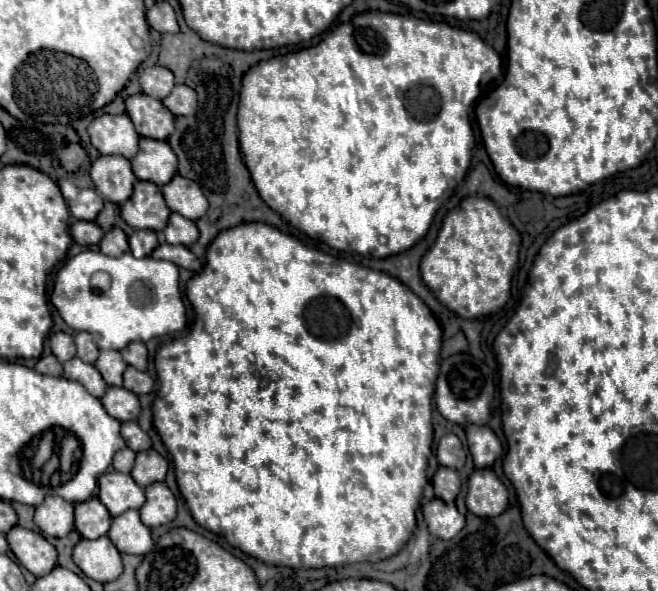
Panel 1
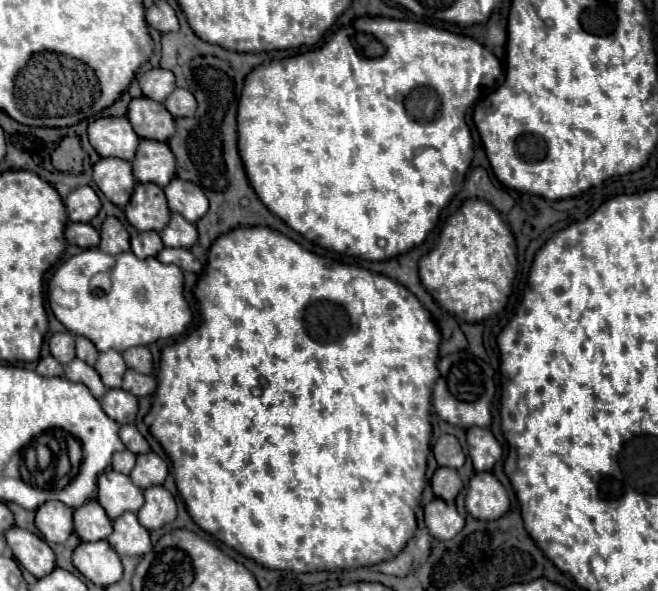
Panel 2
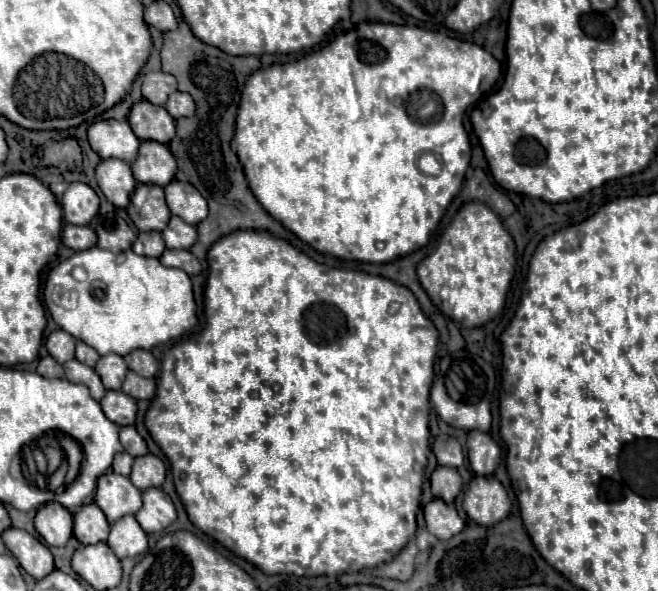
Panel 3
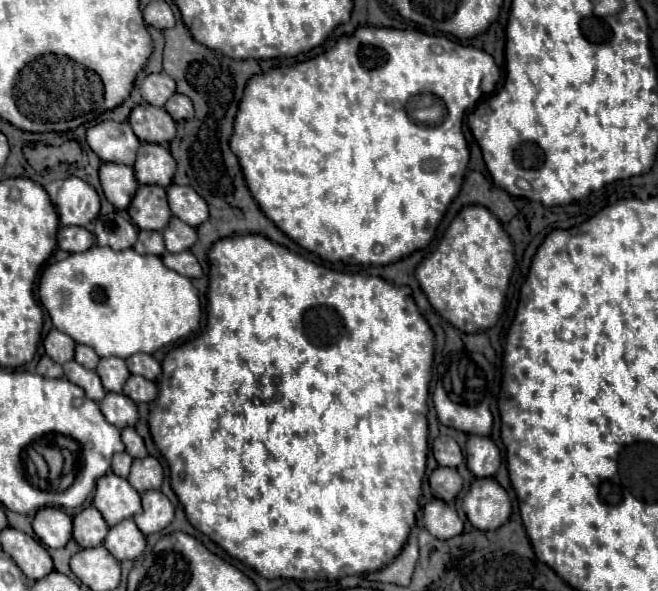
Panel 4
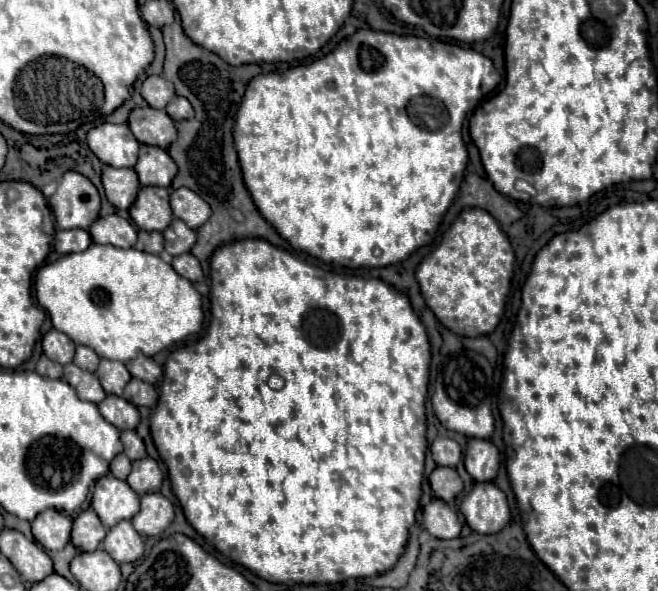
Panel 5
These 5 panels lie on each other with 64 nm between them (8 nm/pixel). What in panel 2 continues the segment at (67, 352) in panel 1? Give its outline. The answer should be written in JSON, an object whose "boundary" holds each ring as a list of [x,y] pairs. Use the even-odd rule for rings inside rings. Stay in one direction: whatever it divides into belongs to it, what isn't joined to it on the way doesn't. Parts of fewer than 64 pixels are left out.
{"boundary":[[[56,332],[52,334],[52,338],[48,340],[48,346],[50,346],[50,352],[52,356],[66,364],[70,360],[76,358],[76,348],[74,348],[74,336],[70,332]]]}

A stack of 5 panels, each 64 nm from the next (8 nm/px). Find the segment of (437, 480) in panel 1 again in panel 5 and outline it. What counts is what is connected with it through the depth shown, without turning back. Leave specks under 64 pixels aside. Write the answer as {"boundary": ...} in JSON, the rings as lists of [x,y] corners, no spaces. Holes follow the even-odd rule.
{"boundary":[[[434,468],[434,472],[430,474],[430,486],[432,486],[432,494],[448,504],[454,504],[454,498],[460,494],[462,490],[462,478],[458,476],[458,472],[454,468]]]}

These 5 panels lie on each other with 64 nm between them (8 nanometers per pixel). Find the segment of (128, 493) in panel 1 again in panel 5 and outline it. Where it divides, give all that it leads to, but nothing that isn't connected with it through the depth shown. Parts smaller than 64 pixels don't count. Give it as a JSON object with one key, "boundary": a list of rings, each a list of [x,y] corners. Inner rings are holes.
{"boundary":[[[108,474],[94,484],[92,508],[106,528],[112,528],[120,520],[130,520],[138,512],[138,506],[138,494],[120,478]]]}

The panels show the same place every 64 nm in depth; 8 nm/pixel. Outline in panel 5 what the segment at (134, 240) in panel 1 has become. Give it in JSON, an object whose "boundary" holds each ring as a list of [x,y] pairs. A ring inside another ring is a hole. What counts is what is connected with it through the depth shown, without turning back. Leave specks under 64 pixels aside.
{"boundary":[[[138,232],[138,242],[136,250],[140,252],[150,252],[150,254],[160,254],[164,250],[164,238],[160,232]]]}

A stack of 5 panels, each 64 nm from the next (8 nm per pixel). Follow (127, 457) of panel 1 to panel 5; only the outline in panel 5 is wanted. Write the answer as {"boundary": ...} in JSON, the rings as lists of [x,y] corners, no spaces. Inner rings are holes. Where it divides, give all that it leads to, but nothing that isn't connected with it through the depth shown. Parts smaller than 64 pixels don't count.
{"boundary":[[[118,454],[116,458],[114,458],[114,462],[110,462],[110,472],[116,476],[116,478],[120,478],[120,480],[124,480],[128,474],[130,474],[130,458],[126,458],[126,454]]]}

